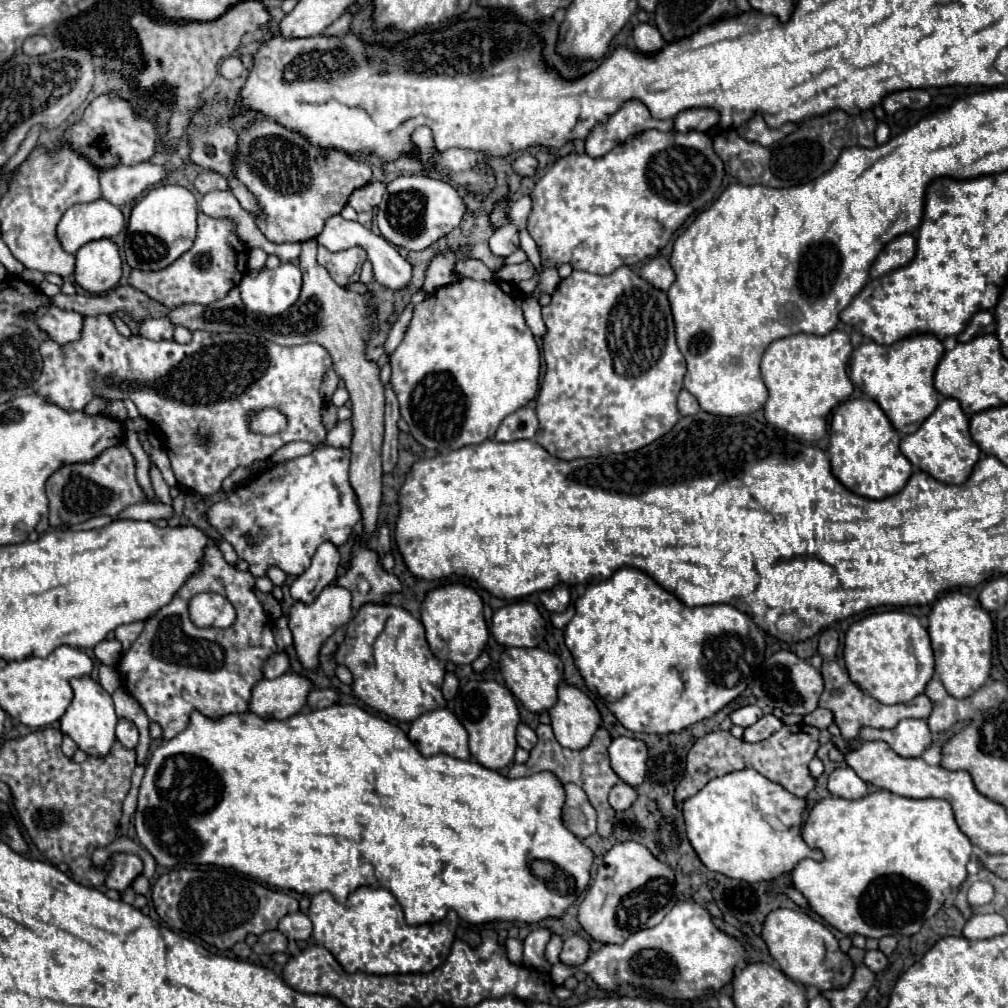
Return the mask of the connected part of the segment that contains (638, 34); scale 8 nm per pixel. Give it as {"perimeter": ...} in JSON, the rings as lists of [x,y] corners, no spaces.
{"perimeter":[[[638,24],[634,28],[634,44],[640,54],[656,54],[666,46],[658,28],[654,28],[650,24]]]}

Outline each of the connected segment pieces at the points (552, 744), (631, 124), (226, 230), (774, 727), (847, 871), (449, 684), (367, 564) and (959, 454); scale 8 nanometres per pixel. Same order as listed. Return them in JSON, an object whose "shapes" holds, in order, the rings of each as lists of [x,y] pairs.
{"shapes":[[[[540,724],[536,728],[538,732],[538,744],[530,750],[530,758],[526,764],[512,764],[510,770],[508,770],[508,776],[510,778],[520,778],[520,776],[530,776],[530,774],[536,774],[536,772],[542,772],[542,770],[550,770],[554,772],[562,784],[572,782],[576,786],[580,786],[588,798],[590,798],[590,804],[594,806],[596,814],[598,814],[598,834],[600,836],[610,836],[612,834],[612,826],[614,826],[614,810],[612,806],[608,804],[608,792],[612,790],[612,786],[618,784],[618,776],[616,772],[610,768],[610,760],[608,760],[608,750],[606,746],[612,742],[610,734],[606,728],[598,728],[590,746],[582,748],[582,750],[568,750],[568,748],[562,748],[558,744],[558,740],[554,738],[554,732],[552,732],[552,726],[546,726],[546,724]]],[[[628,100],[606,122],[592,128],[586,138],[586,154],[592,158],[600,158],[614,146],[626,142],[636,132],[644,132],[650,128],[670,132],[674,128],[674,120],[654,120],[640,100]]],[[[200,212],[194,246],[184,252],[176,262],[158,272],[130,270],[128,284],[132,288],[138,288],[140,292],[146,292],[152,300],[158,300],[166,308],[178,308],[182,304],[212,304],[224,298],[248,272],[246,260],[248,248],[238,240],[234,224],[228,220],[210,218]]],[[[766,714],[762,716],[756,724],[752,724],[750,728],[744,730],[742,740],[746,742],[760,742],[770,738],[774,732],[778,732],[778,728],[782,728],[782,720],[778,720],[774,714]]],[[[878,790],[858,800],[836,796],[818,800],[808,812],[802,838],[810,848],[820,850],[824,860],[800,860],[792,870],[794,888],[808,900],[810,910],[822,916],[830,926],[842,934],[862,934],[866,938],[916,934],[920,924],[932,918],[948,894],[966,880],[966,864],[972,856],[972,844],[958,828],[946,800],[912,800],[888,790]]],[[[446,674],[442,684],[442,694],[446,696],[446,700],[452,700],[456,696],[456,690],[458,690],[458,678],[454,674]]],[[[364,544],[354,546],[350,570],[336,580],[338,586],[350,590],[352,608],[358,610],[362,604],[380,604],[386,596],[402,592],[400,580],[394,574],[388,574],[380,568],[376,552]]],[[[942,398],[934,414],[920,426],[920,430],[916,430],[914,434],[906,434],[902,438],[900,450],[912,462],[914,468],[928,472],[944,484],[964,484],[982,454],[978,444],[970,436],[966,414],[954,398]]]]}

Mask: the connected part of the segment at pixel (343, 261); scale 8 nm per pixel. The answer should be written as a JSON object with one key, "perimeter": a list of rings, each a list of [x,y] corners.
{"perimeter":[[[318,244],[318,262],[328,270],[330,278],[342,288],[348,288],[350,284],[358,282],[364,260],[366,252],[358,246],[346,248],[342,252],[330,252],[328,248]]]}

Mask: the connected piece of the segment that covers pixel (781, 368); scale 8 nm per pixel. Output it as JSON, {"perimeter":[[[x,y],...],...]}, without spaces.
{"perimeter":[[[832,330],[826,336],[794,334],[772,342],[762,358],[762,378],[770,392],[764,406],[766,422],[804,442],[820,440],[826,434],[832,408],[854,390],[846,372],[850,354],[852,344],[842,330]]]}

